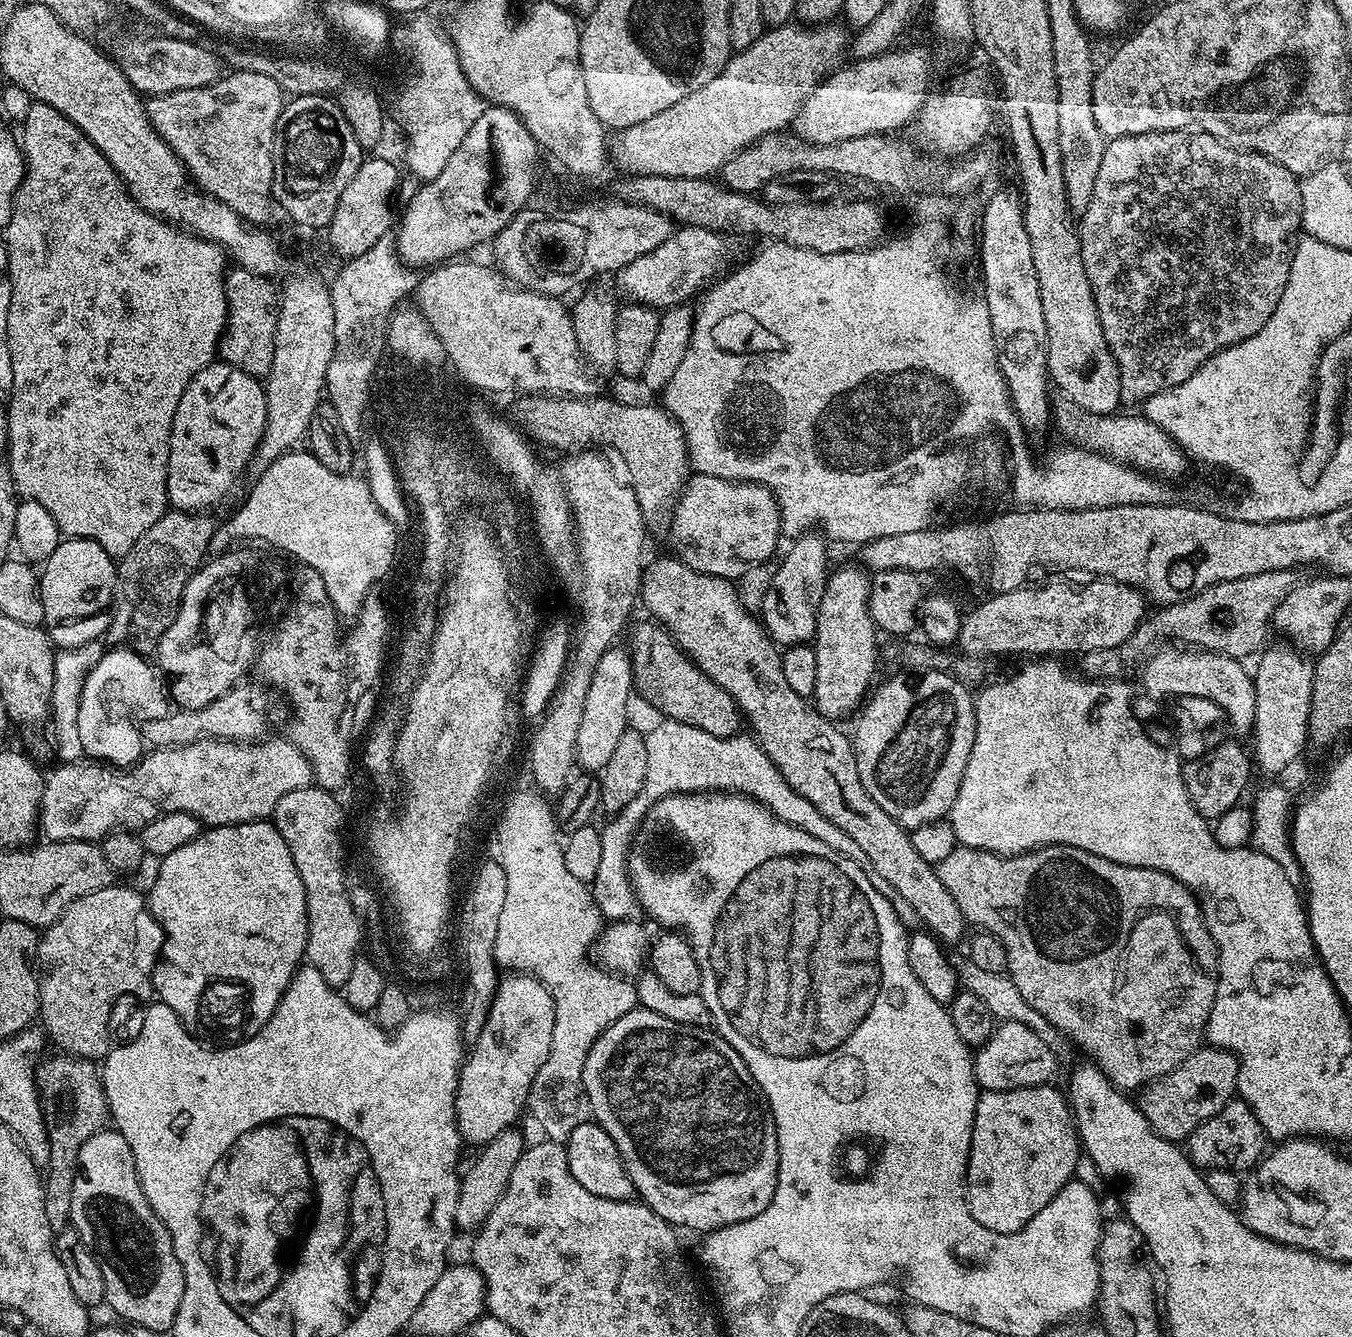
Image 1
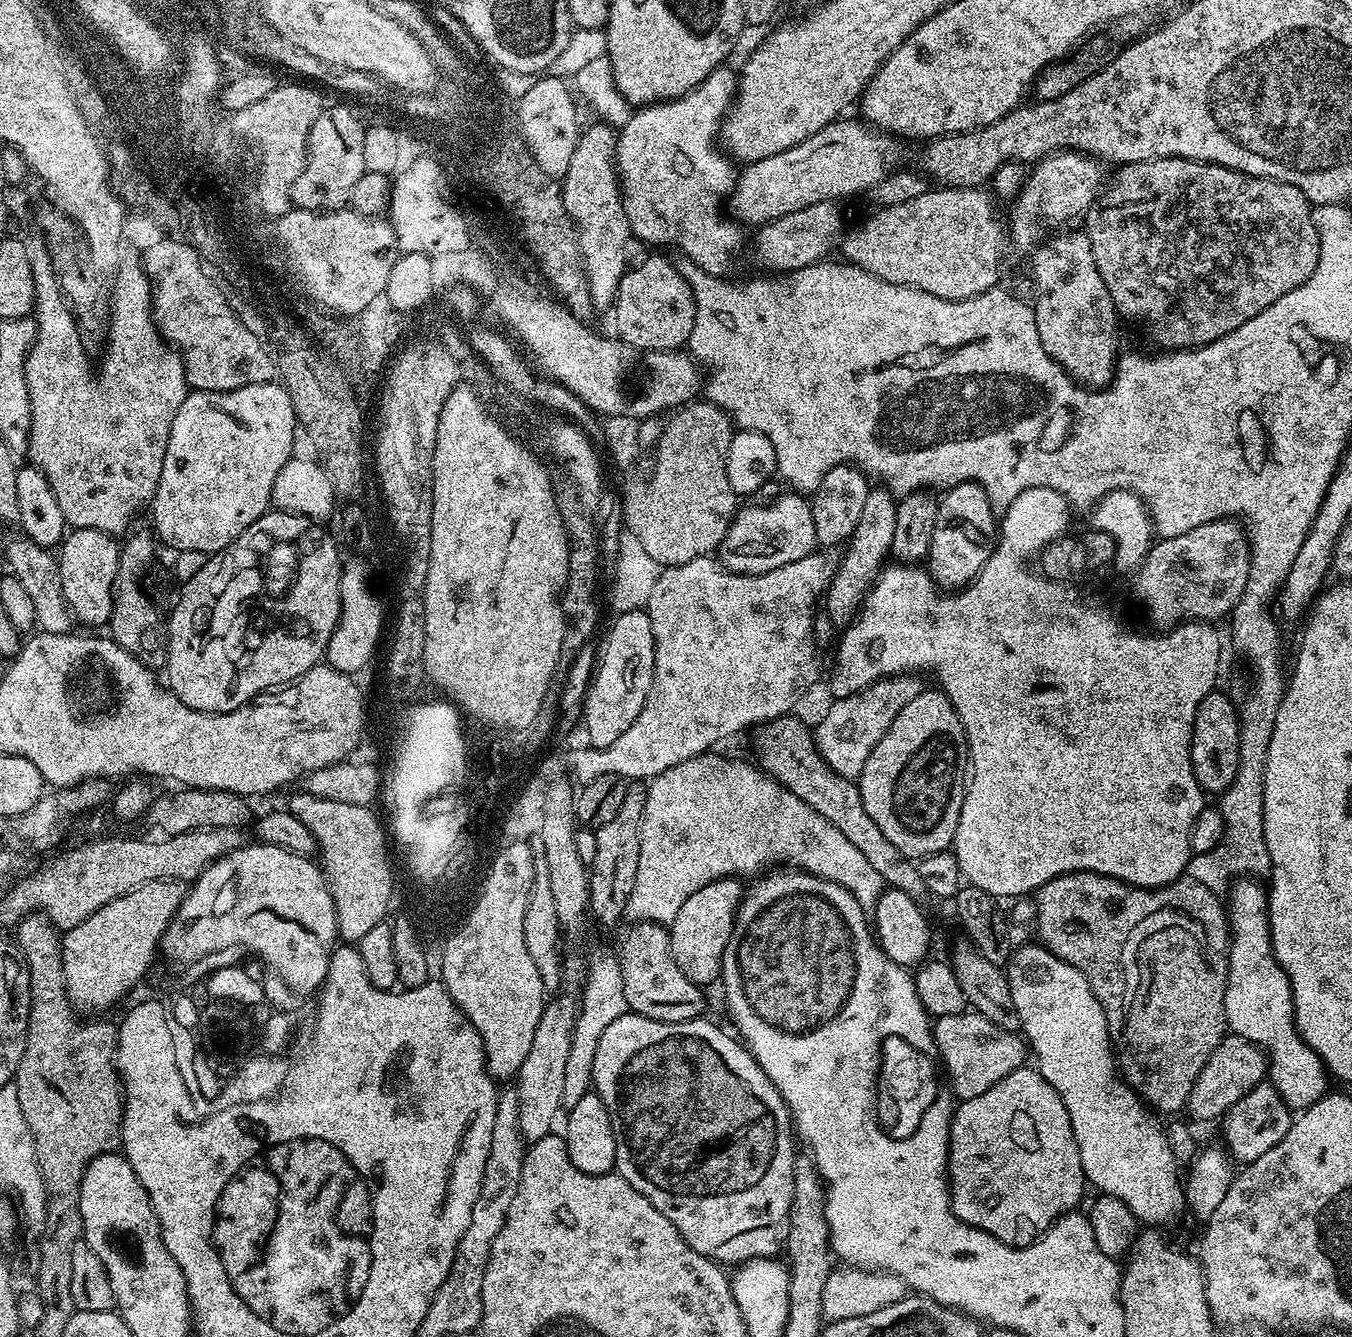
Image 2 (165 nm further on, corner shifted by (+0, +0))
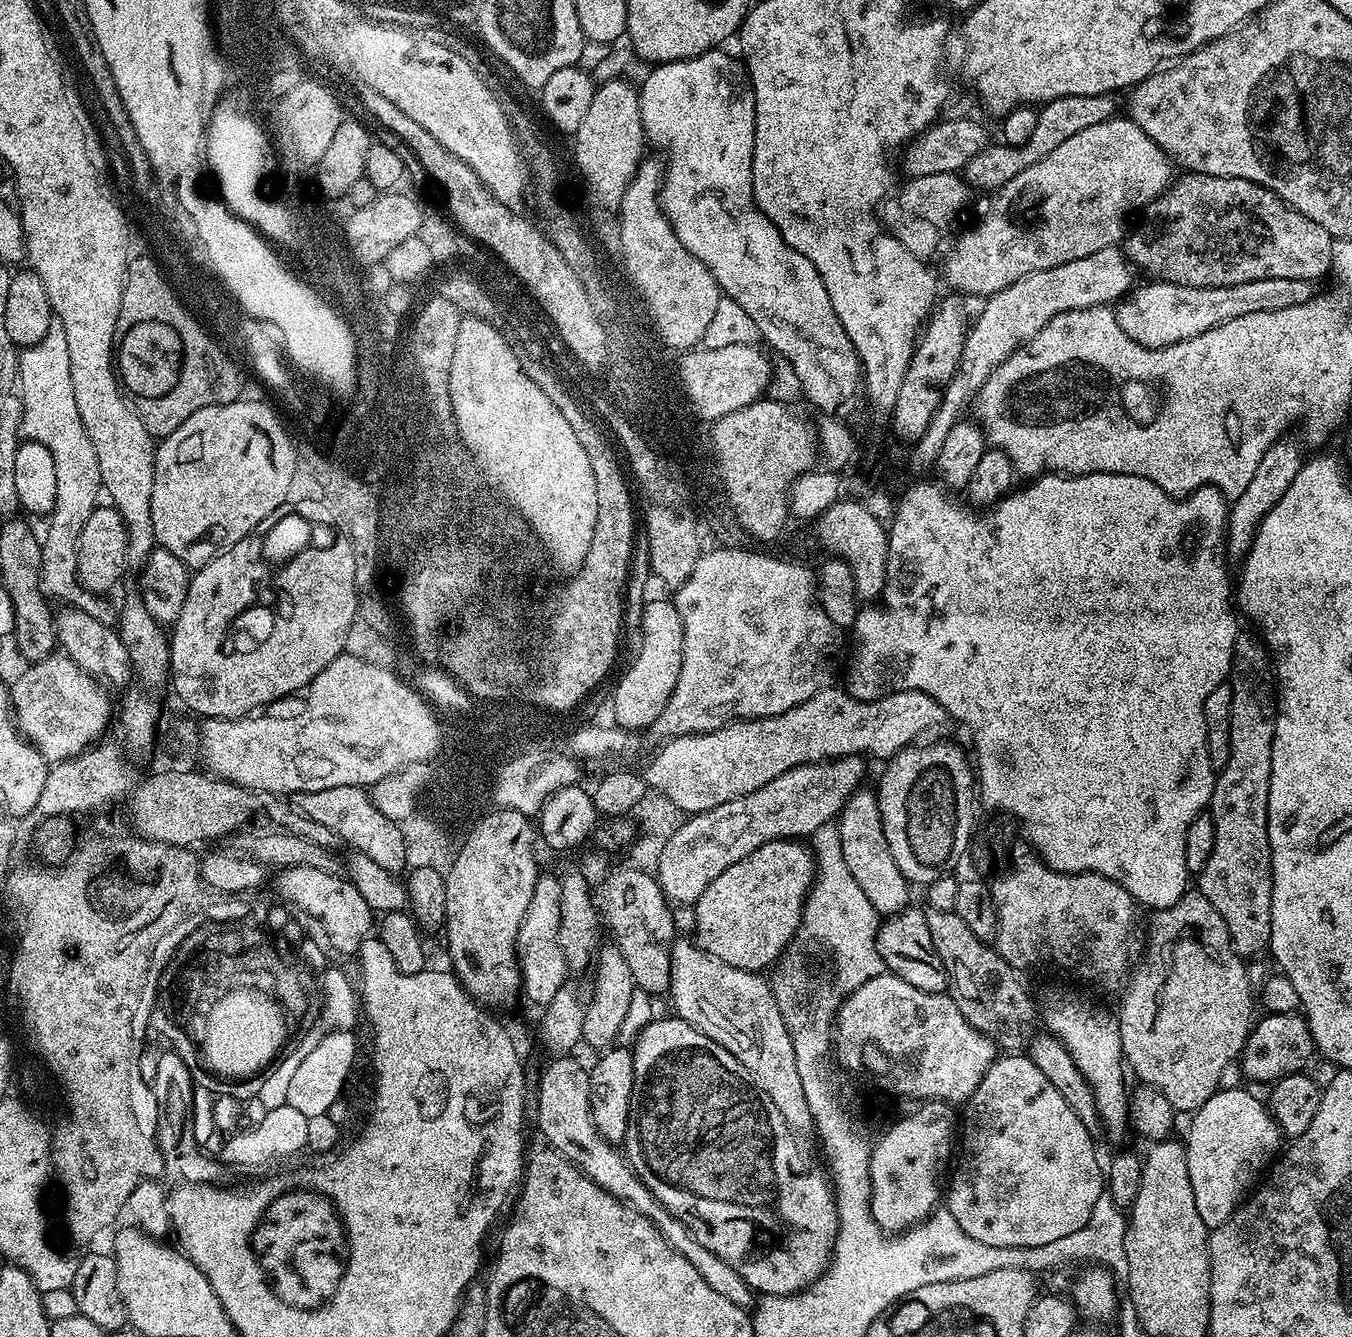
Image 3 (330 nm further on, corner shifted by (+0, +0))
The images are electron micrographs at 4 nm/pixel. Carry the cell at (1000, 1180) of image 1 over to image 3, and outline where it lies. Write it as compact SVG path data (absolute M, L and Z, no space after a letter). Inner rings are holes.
M1004 1054L996 1059L986 1070L982 1082L974 1090L974 1094L967 1100L962 1108L962 1131L958 1136L958 1148L960 1144L960 1161L956 1164L956 1169L952 1172L952 1181L946 1184L946 1207L950 1214L970 1234L970 1238L978 1238L978 1242L986 1242L986 1246L1006 1246L1007 1248L1044 1246L1048 1242L1057 1241L1064 1238L1066 1234L1071 1234L1076 1230L1081 1230L1086 1222L1090 1221L1094 1204L1100 1195L1106 1192L1106 1176L1102 1171L1102 1160L1096 1157L1094 1137L1078 1122L1078 1114L1066 1106L1066 1098L1054 1090L1054 1082L1034 1066L1034 1062L1029 1060L1024 1054Z

